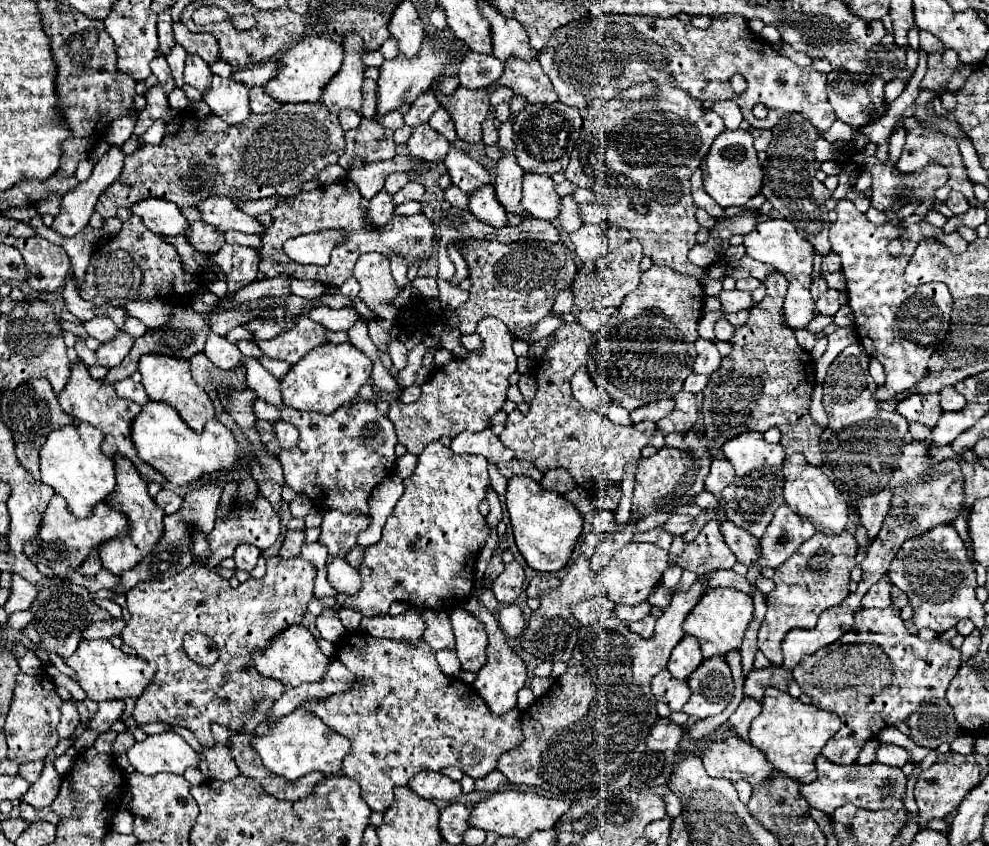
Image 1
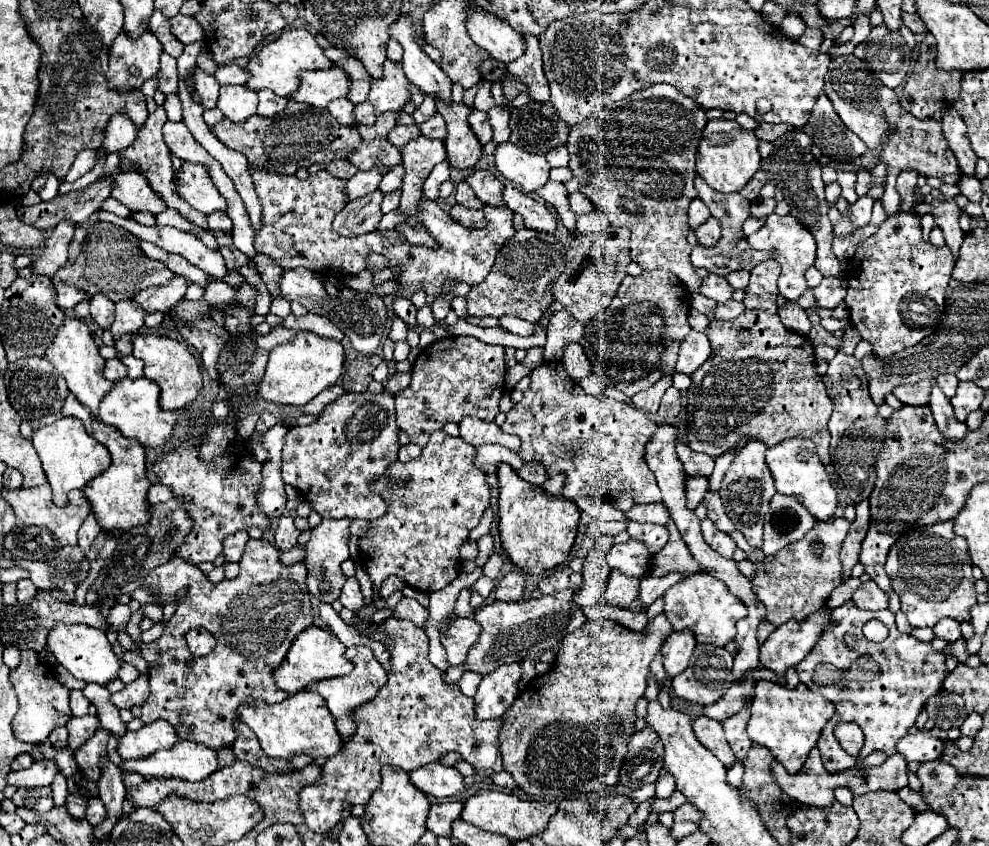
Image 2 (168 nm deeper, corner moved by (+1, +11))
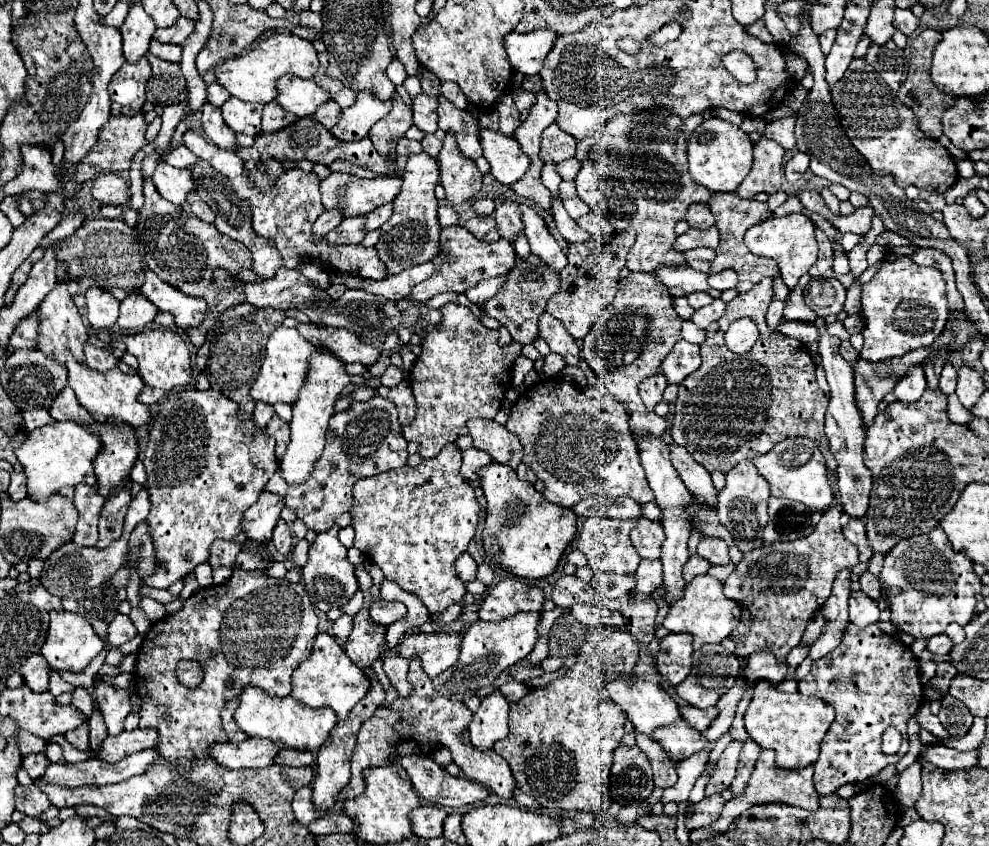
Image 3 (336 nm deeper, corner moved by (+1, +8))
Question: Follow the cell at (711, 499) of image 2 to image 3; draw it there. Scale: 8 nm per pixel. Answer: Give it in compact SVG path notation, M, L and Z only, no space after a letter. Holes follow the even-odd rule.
M671 443L669 445L669 459L671 465L677 469L681 481L687 485L687 489L697 495L701 501L705 501L711 507L717 507L717 489L711 483L711 475L707 473L707 469L703 469L703 465L699 465L689 453L687 449L683 449L681 445Z

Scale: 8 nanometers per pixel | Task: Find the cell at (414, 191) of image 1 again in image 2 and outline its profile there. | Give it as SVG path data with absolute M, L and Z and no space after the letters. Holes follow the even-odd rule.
M395 190L395 192L387 194L387 196L383 198L383 202L381 202L381 210L383 210L383 214L395 210L395 208L399 206L399 200L401 200L401 190Z

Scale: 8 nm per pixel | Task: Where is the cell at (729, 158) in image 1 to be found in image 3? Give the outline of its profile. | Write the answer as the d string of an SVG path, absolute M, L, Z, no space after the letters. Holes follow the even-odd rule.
M719 117L703 121L687 141L687 159L691 177L711 191L735 191L753 165L753 143L745 131Z

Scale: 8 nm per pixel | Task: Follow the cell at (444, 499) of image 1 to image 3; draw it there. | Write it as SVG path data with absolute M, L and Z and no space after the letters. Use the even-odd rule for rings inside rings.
M445 445L433 459L423 459L417 467L403 467L387 471L383 475L365 477L353 485L353 507L349 509L351 527L355 529L355 547L373 563L381 567L387 579L395 581L403 591L413 593L429 609L429 613L441 613L451 603L465 595L465 587L455 577L455 559L467 551L469 541L475 535L479 519L479 503L473 487L459 477L461 453L457 445Z

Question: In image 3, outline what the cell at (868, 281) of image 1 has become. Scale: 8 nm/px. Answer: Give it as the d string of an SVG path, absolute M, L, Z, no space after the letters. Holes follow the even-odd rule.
M907 255L895 261L881 261L881 269L875 277L863 285L861 295L863 311L863 337L865 345L861 357L877 363L893 357L901 357L913 349L931 345L945 327L947 321L947 295L941 271L933 267L919 267Z

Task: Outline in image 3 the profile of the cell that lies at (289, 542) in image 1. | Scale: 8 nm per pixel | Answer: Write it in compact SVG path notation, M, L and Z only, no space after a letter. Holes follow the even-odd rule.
M279 519L275 529L273 529L273 545L277 547L277 551L281 555L289 555L291 553L291 545L293 545L293 535L291 535L291 527Z

